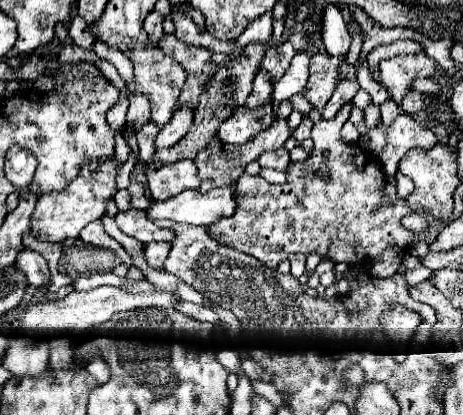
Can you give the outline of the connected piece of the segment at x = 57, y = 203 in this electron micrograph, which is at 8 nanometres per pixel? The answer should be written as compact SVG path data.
M115 156L109 160L89 160L79 170L77 178L63 190L63 192L51 192L47 196L37 198L37 206L31 218L31 228L39 230L41 240L45 242L61 242L67 238L77 238L79 232L93 220L99 220L105 214L107 202L115 198L117 184L115 178L119 174L121 166L117 164Z

